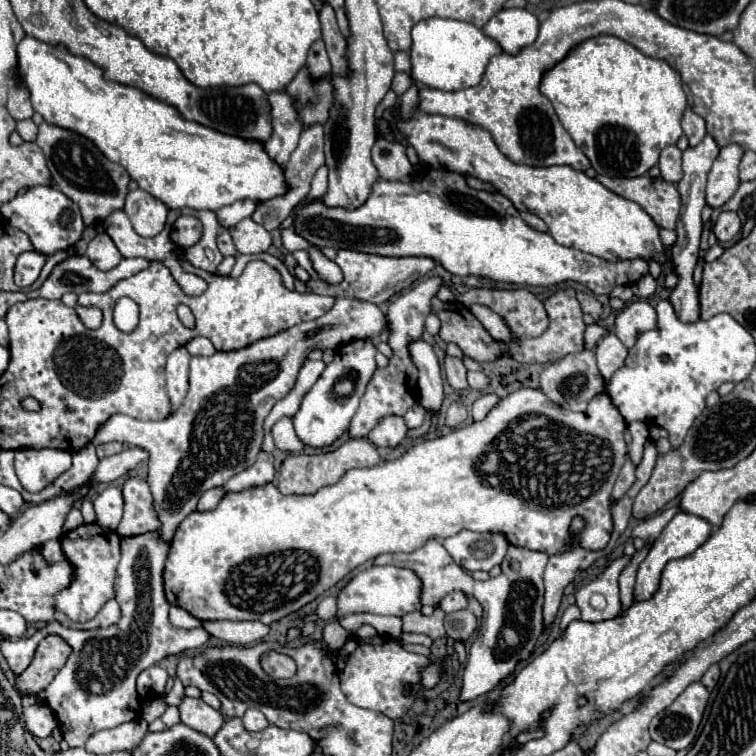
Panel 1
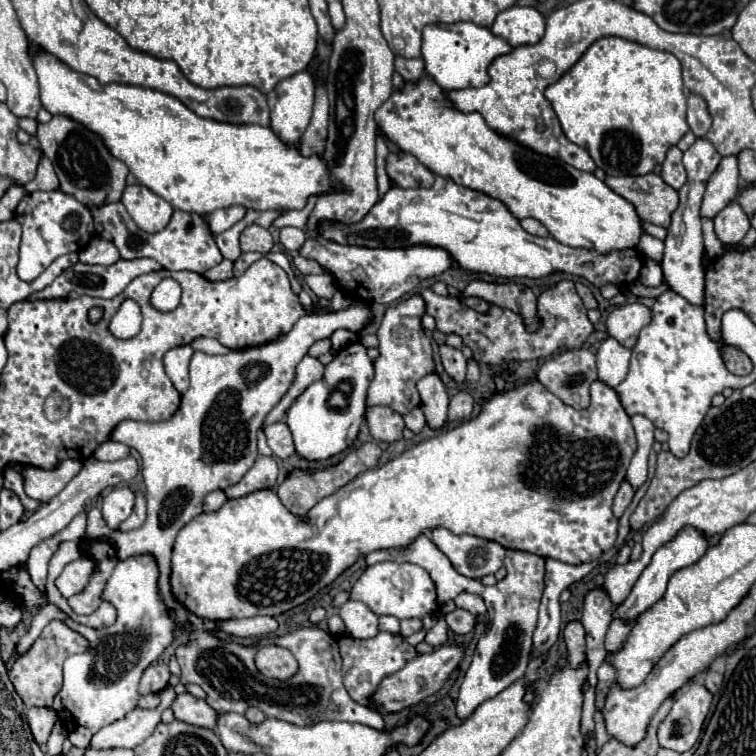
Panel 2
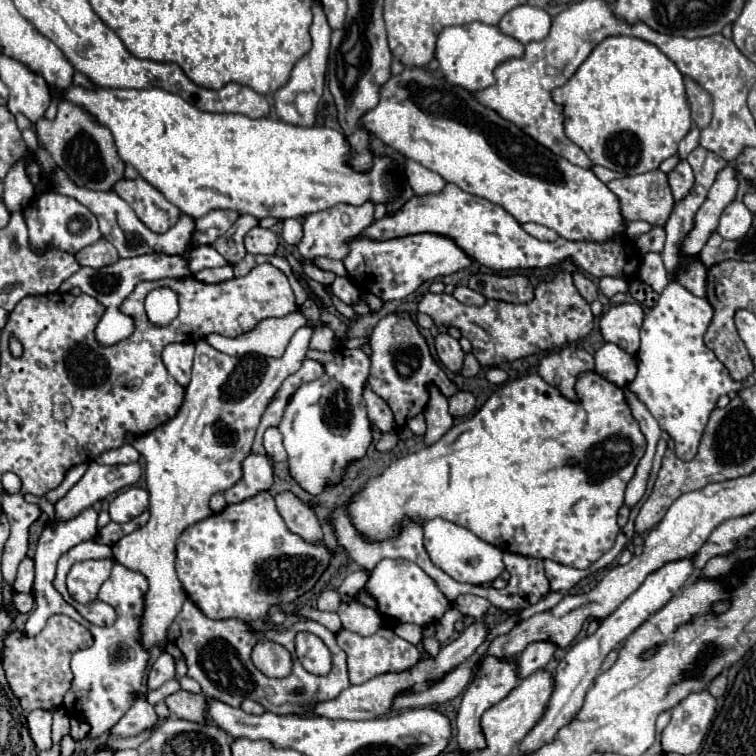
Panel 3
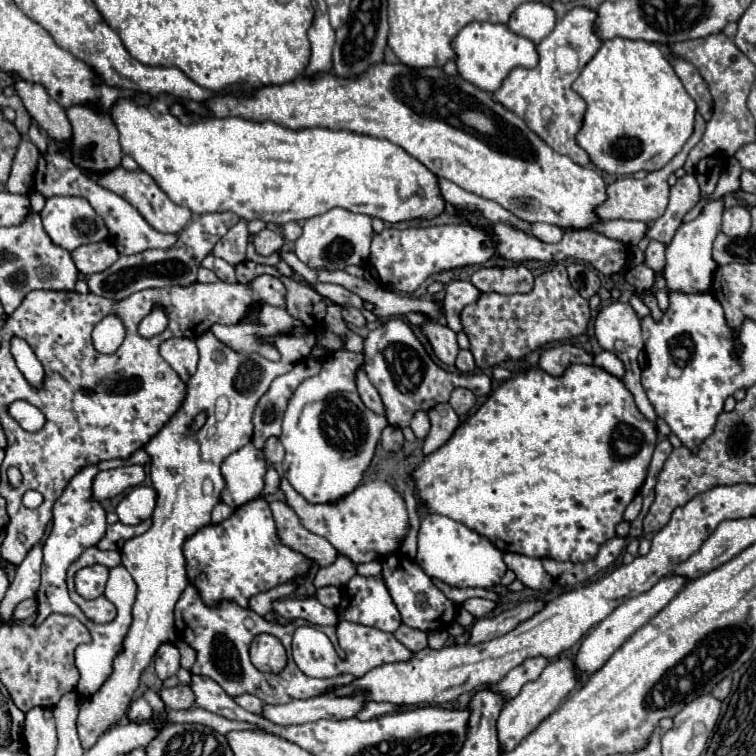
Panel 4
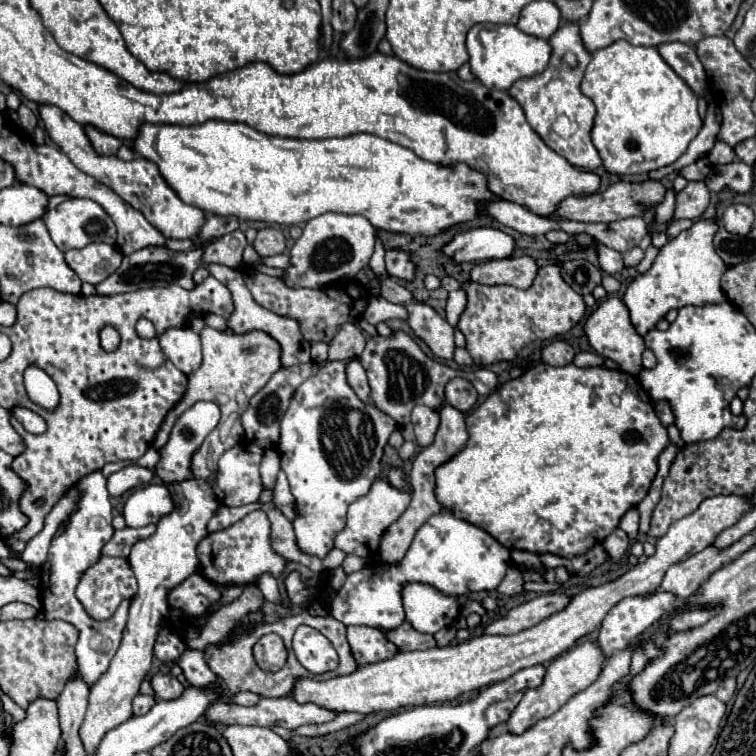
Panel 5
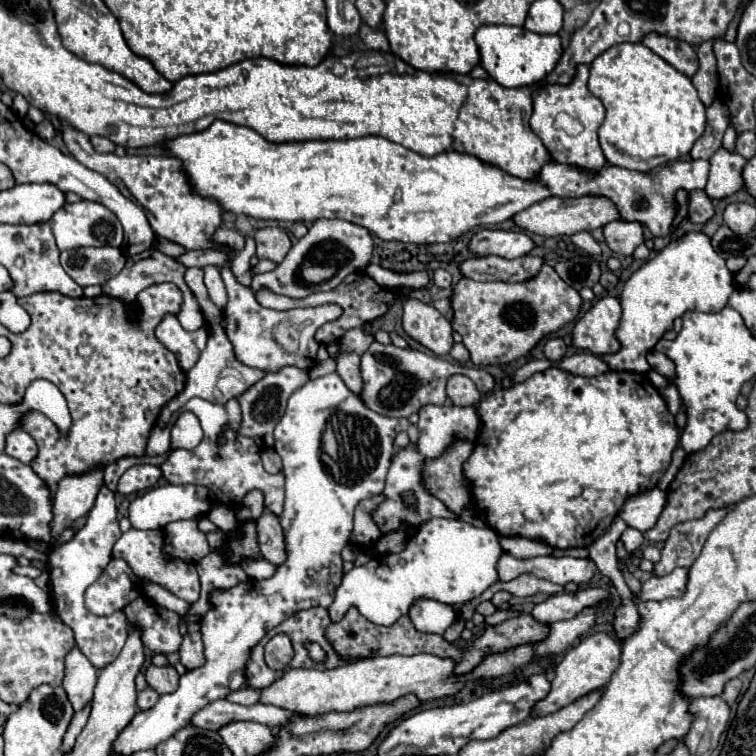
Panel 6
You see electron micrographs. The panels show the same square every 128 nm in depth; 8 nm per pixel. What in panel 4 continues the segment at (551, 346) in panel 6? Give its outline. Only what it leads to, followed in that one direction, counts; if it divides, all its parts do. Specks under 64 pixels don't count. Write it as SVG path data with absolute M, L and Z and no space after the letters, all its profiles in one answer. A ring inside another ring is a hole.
M560 344L560 346L548 348L540 356L540 368L552 376L560 376L566 370L566 366L576 364L576 362L590 364L592 356L572 344Z

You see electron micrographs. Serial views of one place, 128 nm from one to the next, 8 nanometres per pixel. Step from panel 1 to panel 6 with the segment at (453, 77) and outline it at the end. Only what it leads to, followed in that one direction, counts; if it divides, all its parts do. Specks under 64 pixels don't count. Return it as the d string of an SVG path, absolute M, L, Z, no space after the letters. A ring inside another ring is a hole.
M482 26L474 38L482 56L480 66L506 88L528 86L544 80L564 52L562 38L558 34L536 34L520 26Z

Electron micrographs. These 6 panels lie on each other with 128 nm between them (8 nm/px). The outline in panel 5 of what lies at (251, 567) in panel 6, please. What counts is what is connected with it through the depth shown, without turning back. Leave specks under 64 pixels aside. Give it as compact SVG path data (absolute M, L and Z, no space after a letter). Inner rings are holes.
M264 572L264 574L258 578L256 586L260 588L260 592L264 594L264 598L266 598L266 600L270 600L270 602L278 602L278 600L280 600L278 580L276 580L270 572Z

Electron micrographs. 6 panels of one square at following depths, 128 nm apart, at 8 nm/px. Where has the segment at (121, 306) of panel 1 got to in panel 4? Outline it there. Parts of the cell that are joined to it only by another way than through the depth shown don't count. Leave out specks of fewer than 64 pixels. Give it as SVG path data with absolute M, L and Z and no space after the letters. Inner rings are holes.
M220 212L220 214L202 214L196 216L180 234L178 240L172 248L164 250L144 250L132 256L120 256L112 268L90 276L88 286L92 294L112 298L112 300L122 300L134 292L154 288L154 280L168 280L170 284L176 286L190 286L196 282L196 272L202 264L202 260L210 254L214 244L238 222L240 218L232 212ZM106 316L102 322L98 322L94 332L94 348L102 354L112 354L124 338L124 326L116 316ZM116 338L116 340L114 340Z

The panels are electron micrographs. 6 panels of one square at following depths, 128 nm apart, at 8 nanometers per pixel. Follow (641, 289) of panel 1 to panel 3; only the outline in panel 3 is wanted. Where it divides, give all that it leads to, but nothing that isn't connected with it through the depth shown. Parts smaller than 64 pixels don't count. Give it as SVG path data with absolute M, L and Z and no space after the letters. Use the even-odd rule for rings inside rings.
M648 252L642 256L640 278L642 278L642 282L650 284L658 294L666 288L666 284L670 282L670 276L666 272L666 266L664 266L660 252Z

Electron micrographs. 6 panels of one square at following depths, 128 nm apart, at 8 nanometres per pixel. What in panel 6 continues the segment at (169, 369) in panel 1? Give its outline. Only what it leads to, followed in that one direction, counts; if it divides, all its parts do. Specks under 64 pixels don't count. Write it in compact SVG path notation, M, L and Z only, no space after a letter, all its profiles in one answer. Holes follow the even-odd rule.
M166 314L162 322L156 326L156 338L178 358L182 370L188 372L192 364L196 364L200 352L208 340L208 326L204 324L196 332L188 332L180 326L174 314Z

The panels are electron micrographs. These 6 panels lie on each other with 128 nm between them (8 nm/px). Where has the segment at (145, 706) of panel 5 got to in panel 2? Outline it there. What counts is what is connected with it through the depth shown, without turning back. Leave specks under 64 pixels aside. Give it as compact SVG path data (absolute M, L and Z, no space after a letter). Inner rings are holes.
M136 706L122 720L108 724L100 732L96 732L90 748L96 748L96 750L134 748L136 744L142 744L154 732L158 724L160 724L158 708L144 710Z

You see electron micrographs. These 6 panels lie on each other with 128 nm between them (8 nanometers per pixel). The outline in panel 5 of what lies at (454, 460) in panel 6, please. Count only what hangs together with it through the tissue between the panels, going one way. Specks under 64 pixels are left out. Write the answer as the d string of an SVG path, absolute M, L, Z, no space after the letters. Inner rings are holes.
M444 406L444 408L440 410L440 418L442 418L442 422L440 422L440 428L438 428L438 432L436 432L434 444L428 446L428 448L424 448L424 450L416 456L416 460L414 460L414 464L412 464L412 470L410 470L412 502L410 502L410 506L406 508L406 512L386 530L386 534L384 534L382 542L380 542L382 550L378 548L378 558L380 558L382 562L390 562L390 564L392 564L392 562L396 562L396 560L402 560L404 554L406 554L406 550L410 548L412 538L414 538L414 534L418 532L418 528L420 528L430 516L440 514L440 512L446 510L446 508L438 502L436 492L434 492L434 490L436 490L436 468L442 466L442 464L446 464L446 462L450 462L458 452L462 452L462 450L466 448L468 430L466 430L464 414L462 414L460 410L456 410L456 408L452 408L452 406Z

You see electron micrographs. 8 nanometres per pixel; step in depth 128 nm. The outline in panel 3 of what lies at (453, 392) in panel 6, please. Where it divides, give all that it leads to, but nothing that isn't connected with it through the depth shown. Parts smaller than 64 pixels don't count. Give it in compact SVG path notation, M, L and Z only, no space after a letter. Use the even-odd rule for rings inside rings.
M460 390L450 398L450 414L454 418L464 418L474 410L474 404L476 404L476 398L470 392Z

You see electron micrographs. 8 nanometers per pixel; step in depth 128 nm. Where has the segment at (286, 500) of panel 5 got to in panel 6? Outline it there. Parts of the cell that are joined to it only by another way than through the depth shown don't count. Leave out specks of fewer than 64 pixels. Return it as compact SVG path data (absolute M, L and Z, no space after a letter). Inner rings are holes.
M192 398L192 399L188 400L188 402L186 402L186 404L184 404L184 406L179 411L174 412L174 414L172 414L172 418L170 418L170 422L168 422L168 424L166 424L166 426L164 426L164 428L160 428L160 426L154 426L154 428L152 428L152 432L150 432L150 438L148 438L148 444L146 444L146 454L148 454L148 456L154 456L154 454L166 454L166 452L170 452L170 456L168 456L168 460L166 460L166 462L164 462L164 464L162 464L162 474L164 474L164 478L166 478L166 480L168 480L168 482L170 482L170 484L194 484L194 486L206 486L206 488L210 488L210 490L212 490L212 492L216 492L216 498L218 498L218 494L220 494L220 502L224 502L224 504L226 504L226 506L234 506L234 504L238 504L238 502L240 502L240 500L242 500L242 498L244 498L244 494L246 494L246 492L248 492L248 490L254 490L254 488L258 488L258 490L262 490L262 492L264 492L264 502L266 502L266 508L268 508L268 510L270 510L270 512L274 512L274 514L276 514L276 516L278 516L278 514L280 514L280 512L282 512L282 502L284 502L284 474L268 474L268 472L266 472L266 470L264 470L264 468L262 468L262 462L260 462L260 448L258 448L258 446L256 446L256 442L254 442L254 440L252 440L252 438L246 438L246 436L242 436L242 434L240 434L240 432L238 432L238 430L240 430L240 404L238 404L238 400L236 400L236 398L232 398L232 400L228 400L228 402L226 402L226 404L214 404L214 402L208 402L208 400L202 400L202 398ZM184 411L194 412L194 414L196 414L196 416L198 416L198 420L200 420L200 424L202 424L202 430L204 430L204 440L202 440L202 442L200 442L200 444L198 444L198 446L196 446L196 448L194 448L194 450L172 450L172 452L170 452L170 428L172 428L172 426L174 426L176 420L178 419L178 415Z

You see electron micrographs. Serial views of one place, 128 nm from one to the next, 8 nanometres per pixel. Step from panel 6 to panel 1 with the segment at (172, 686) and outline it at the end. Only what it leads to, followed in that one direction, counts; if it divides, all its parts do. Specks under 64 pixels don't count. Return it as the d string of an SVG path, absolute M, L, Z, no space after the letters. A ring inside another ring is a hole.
M184 698L182 704L178 706L178 710L180 710L180 720L186 726L190 726L198 732L204 732L210 738L224 724L224 716L218 710L210 708L202 698Z

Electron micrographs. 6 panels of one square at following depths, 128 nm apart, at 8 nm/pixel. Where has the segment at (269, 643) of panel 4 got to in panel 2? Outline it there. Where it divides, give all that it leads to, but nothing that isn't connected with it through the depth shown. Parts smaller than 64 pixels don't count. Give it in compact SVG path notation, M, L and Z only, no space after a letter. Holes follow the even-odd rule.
M264 646L256 654L256 668L266 676L266 678L276 678L276 680L286 680L290 678L298 662L292 656L290 650L280 648L280 646Z

